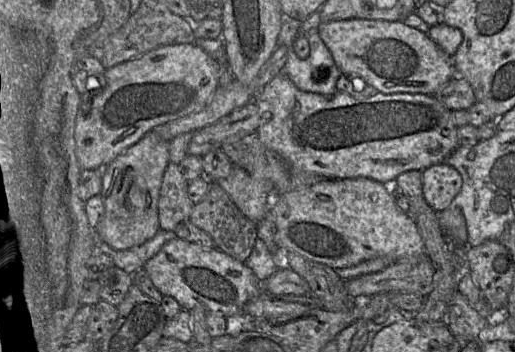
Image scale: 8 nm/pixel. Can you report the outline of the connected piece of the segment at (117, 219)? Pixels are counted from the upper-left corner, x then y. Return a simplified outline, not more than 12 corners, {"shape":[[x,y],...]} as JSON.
{"shape":[[151,130],[101,170],[95,232],[130,249],[159,230],[169,143]]}

